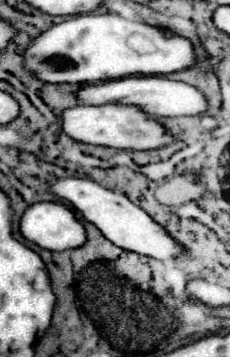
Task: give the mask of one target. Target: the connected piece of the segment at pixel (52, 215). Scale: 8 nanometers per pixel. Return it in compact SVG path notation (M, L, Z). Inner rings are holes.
M33 203L25 215L21 217L21 233L27 241L37 243L43 249L49 251L69 251L69 249L77 249L81 247L81 243L85 243L87 239L87 231L83 227L83 223L75 217L73 209L69 209L67 205L61 203Z

